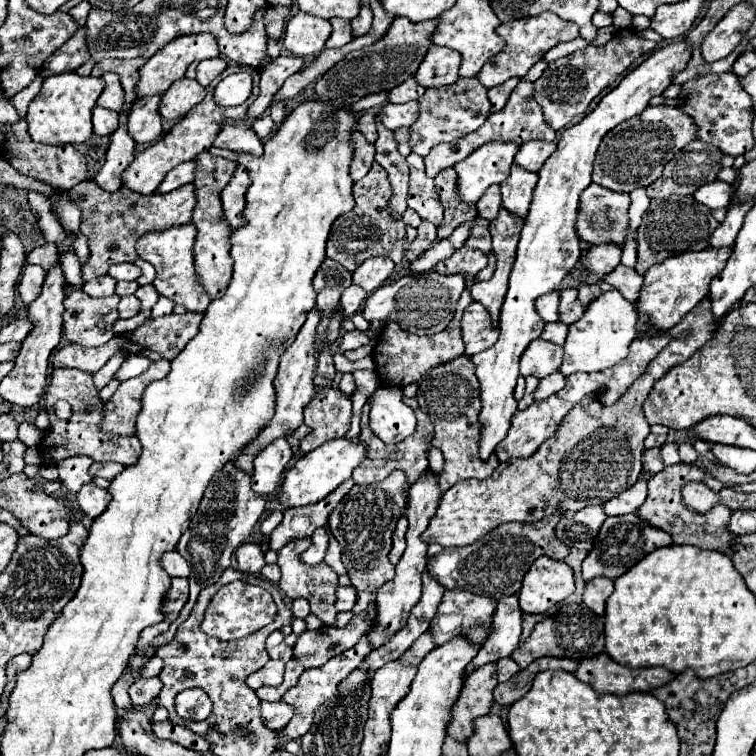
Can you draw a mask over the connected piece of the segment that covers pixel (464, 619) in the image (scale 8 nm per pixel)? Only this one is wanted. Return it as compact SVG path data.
M447 589L429 627L435 645L447 643L457 633L465 633L473 643L481 645L489 633L493 605L493 599L481 599L467 589Z

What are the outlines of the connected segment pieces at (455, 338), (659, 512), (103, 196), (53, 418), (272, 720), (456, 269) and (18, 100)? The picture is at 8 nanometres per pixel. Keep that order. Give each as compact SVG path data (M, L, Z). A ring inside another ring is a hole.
M465 289L461 293L459 303L457 303L455 317L451 319L447 329L443 329L439 333L433 333L433 335L421 335L419 337L419 335L413 335L413 333L407 333L407 331L399 329L395 321L387 321L385 329L381 333L383 337L379 337L379 341L373 349L373 355L371 355L373 361L375 361L375 371L377 371L377 377L381 379L381 383L387 385L387 387L403 389L409 383L417 383L433 367L449 363L451 359L463 355L465 345L462 339L460 321L463 317L463 311L467 309L467 305L471 305L471 301L473 301L471 293L469 293L469 289Z
M675 463L671 467L665 467L663 471L659 471L657 475L653 475L649 479L649 495L647 495L647 501L635 511L637 517L643 517L643 521L647 521L649 525L655 525L655 529L667 531L675 545L695 545L701 549L715 549L715 551L731 553L731 549L735 549L735 539L737 539L737 535L727 529L729 519L731 519L731 511L723 505L713 507L705 515L699 515L699 513L687 509L681 501L681 487L687 481L703 481L713 491L723 489L721 481L715 479L711 475L711 471L697 467L693 463Z
M83 181L75 185L69 195L73 201L81 207L81 233L89 239L89 249L91 249L91 261L83 265L83 279L91 281L95 277L101 277L107 273L107 269L115 263L123 261L135 261L135 243L141 235L153 233L153 231L163 231L179 225L191 223L191 211L195 205L195 193L193 185L187 183L171 193L159 195L139 195L127 187L121 187L115 193L107 193L95 185L95 181Z
M53 369L47 391L45 391L45 407L49 411L49 429L45 431L39 451L45 465L57 465L63 459L75 455L87 455L93 461L117 461L121 465L135 465L141 453L139 439L133 437L115 437L105 435L101 429L101 417L105 403L99 399L99 389L93 385L93 373L83 373L79 369ZM65 399L71 403L71 417L59 419L55 409L49 409L49 403Z
M261 701L261 717L265 725L271 729L277 729L277 731L285 729L287 721L291 721L293 715L295 711L291 711L291 705L287 705L285 701L275 701L275 703Z
M461 247L457 249L449 259L439 261L435 265L435 271L441 275L463 275L465 285L471 287L477 283L477 273L487 267L487 255L481 253L479 249L469 249Z
M39 73L39 75L35 77L35 81L33 81L27 89L19 91L19 93L13 97L13 103L15 103L15 107L17 107L17 111L19 111L21 117L25 117L25 113L27 113L27 105L29 105L29 101L39 93L41 83L43 83L43 75Z

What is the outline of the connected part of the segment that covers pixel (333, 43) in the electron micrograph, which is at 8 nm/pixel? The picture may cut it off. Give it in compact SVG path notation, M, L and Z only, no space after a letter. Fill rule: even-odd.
M333 17L331 19L331 27L333 27L333 31L331 31L329 39L327 39L327 47L343 47L343 45L347 45L353 39L349 21Z

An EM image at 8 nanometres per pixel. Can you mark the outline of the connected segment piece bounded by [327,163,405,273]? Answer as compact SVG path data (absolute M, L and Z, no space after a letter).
M373 163L371 171L353 183L353 199L355 199L355 207L337 217L329 239L327 239L327 257L339 261L345 269L349 269L351 273L365 261L371 257L387 257L391 259L395 265L399 265L403 261L403 239L405 239L405 225L403 221L393 221L389 211L387 211L387 199L391 197L391 185L387 179L387 171L379 165Z

